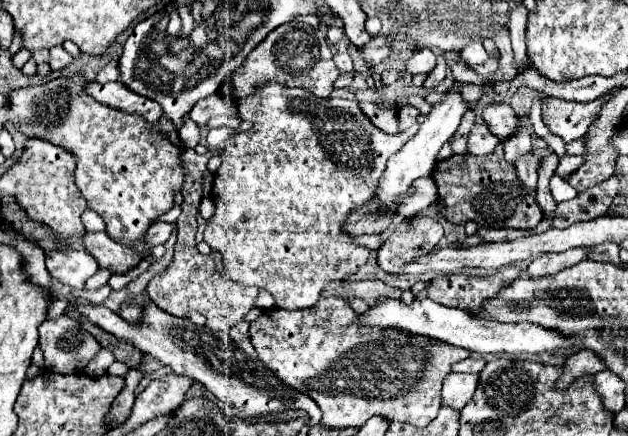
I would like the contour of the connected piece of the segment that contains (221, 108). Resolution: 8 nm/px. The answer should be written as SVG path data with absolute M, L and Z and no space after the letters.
M216 91L212 93L212 97L206 97L206 99L200 99L194 107L192 107L192 113L190 113L190 119L198 125L206 125L210 117L216 117L216 115L238 115L238 107L236 107L236 101L232 101L226 93L222 91Z

